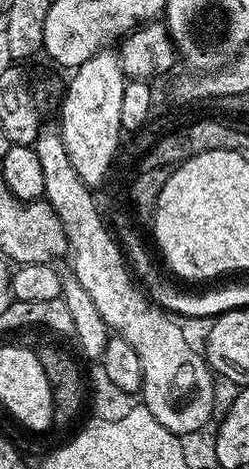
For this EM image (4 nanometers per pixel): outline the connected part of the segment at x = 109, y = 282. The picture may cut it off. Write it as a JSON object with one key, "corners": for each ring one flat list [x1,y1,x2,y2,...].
{"corners":[[41,132,34,148,42,162,42,176,46,178,43,200,58,215,68,235,71,274,82,283,86,295,94,299,94,307,98,307,98,315,102,315,109,330,126,339,138,354,138,363,142,363,144,382,139,396,144,397,143,408,148,409,162,427,177,435,206,428,216,409,217,382,201,350,188,342,180,321,161,309,132,276,124,250,105,218,104,221,100,218,100,209,92,198,93,190,80,178,78,171,74,171,59,132]]}

